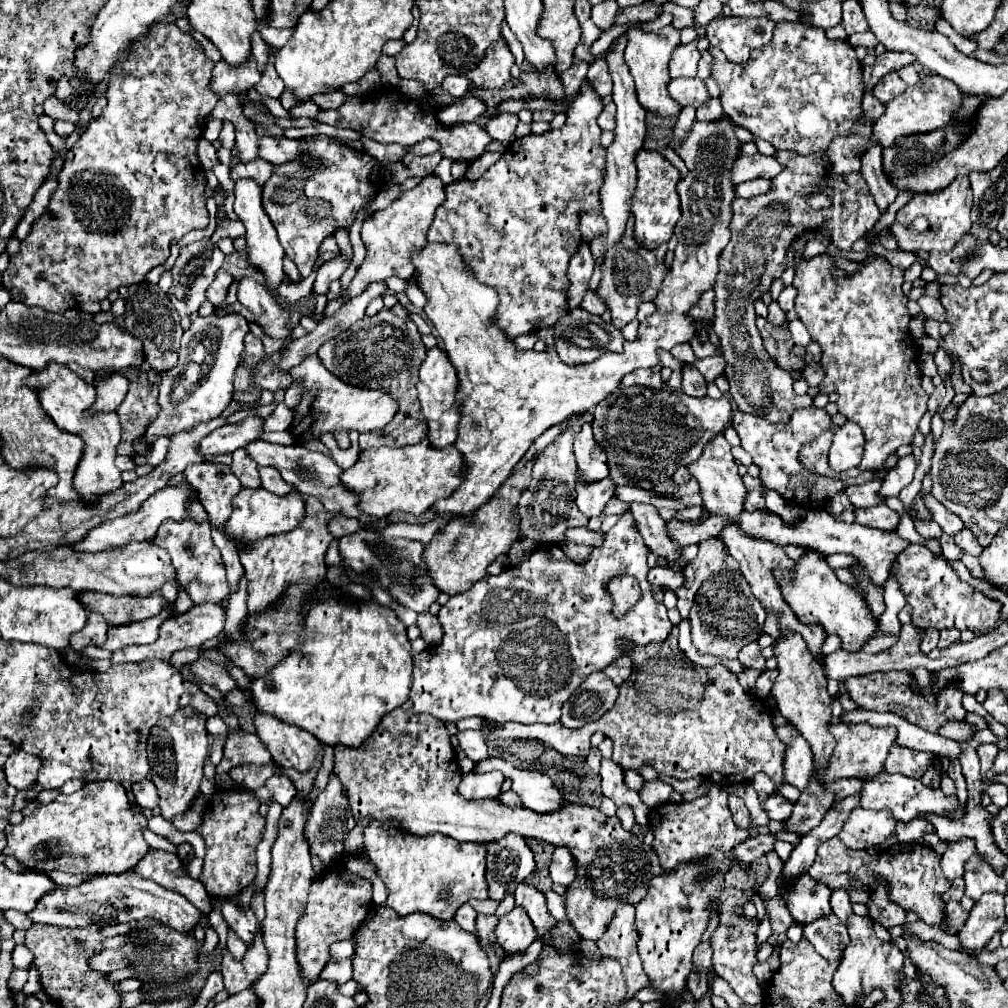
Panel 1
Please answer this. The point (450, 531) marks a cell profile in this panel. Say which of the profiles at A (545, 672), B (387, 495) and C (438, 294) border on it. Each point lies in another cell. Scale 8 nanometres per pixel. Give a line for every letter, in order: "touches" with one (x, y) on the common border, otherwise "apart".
A: touches (470, 587)
B: apart
C: touches (482, 505)

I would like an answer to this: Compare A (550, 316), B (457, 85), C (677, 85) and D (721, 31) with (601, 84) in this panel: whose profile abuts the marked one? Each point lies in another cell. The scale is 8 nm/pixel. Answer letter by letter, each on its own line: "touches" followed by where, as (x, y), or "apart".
A: touches (593, 88)
B: apart
C: apart
D: apart

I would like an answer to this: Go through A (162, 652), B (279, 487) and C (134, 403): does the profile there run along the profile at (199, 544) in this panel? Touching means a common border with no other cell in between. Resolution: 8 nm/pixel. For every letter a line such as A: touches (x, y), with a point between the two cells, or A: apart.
A: touches (210, 602)
B: apart
C: apart

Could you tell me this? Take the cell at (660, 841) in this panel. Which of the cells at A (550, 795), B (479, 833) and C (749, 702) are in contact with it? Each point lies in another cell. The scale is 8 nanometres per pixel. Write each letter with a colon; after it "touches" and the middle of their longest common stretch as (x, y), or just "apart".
A: apart
B: touches (658, 857)
C: touches (719, 783)

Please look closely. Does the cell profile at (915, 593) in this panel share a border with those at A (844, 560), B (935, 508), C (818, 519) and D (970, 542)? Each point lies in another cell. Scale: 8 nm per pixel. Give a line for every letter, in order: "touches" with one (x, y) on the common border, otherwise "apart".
A: apart
B: apart
C: touches (901, 552)
D: apart

